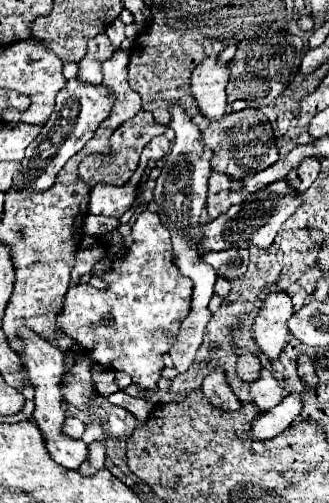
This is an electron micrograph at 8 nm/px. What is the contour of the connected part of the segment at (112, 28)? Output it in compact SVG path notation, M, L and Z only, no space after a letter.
M114 20L114 22L108 26L106 34L108 34L112 46L116 46L116 50L118 50L118 48L120 48L120 42L124 40L124 24L122 24L120 20Z

